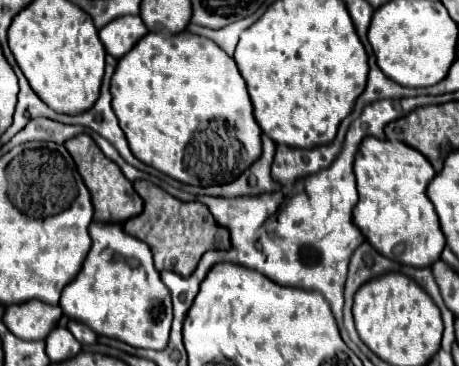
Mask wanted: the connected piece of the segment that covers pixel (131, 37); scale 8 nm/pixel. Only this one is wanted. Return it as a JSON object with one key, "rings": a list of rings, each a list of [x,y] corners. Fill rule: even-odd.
{"rings":[[[117,17],[99,31],[99,39],[105,45],[107,53],[115,59],[121,59],[143,35],[147,33],[141,17]]]}

